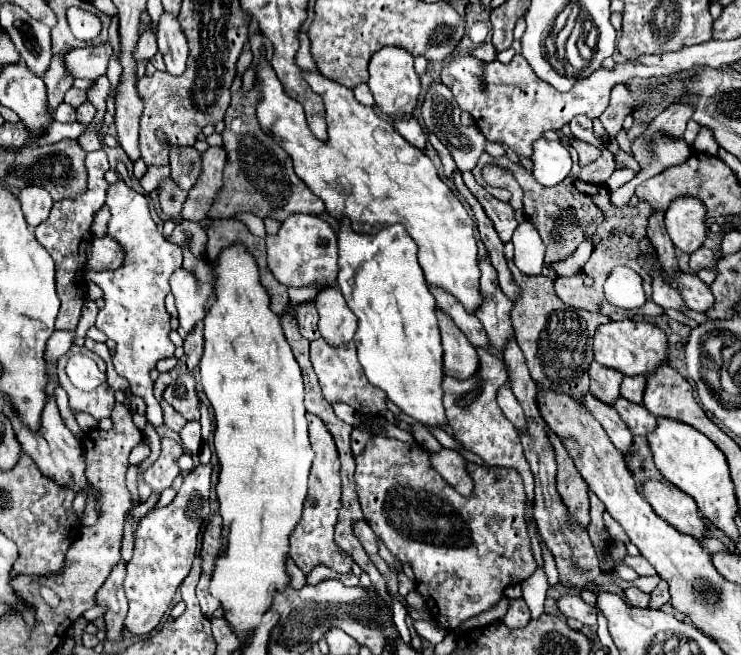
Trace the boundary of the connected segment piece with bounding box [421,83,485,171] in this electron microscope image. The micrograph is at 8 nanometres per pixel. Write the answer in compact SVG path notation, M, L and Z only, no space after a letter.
M433 83L433 87L429 89L429 93L423 99L423 107L421 107L425 125L431 133L435 133L441 143L449 149L451 157L455 159L459 171L471 171L479 159L479 155L483 153L485 147L485 137L481 135L481 131L477 127L463 127L459 117L461 117L461 109L457 107L457 101L453 99L451 91L443 85L443 83Z

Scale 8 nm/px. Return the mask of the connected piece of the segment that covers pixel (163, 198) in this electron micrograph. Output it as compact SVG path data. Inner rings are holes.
M171 179L163 181L161 187L159 187L159 203L161 203L163 213L165 213L169 219L177 219L177 217L179 217L179 213L181 213L179 207L181 207L181 203L185 201L185 197L187 197L187 193L181 191Z

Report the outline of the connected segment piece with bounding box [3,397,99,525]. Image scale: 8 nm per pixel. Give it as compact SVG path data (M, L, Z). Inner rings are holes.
M47 397L45 403L45 411L41 413L41 431L29 431L29 427L25 427L21 423L21 419L17 419L17 413L9 407L9 403L3 405L3 413L9 415L9 421L13 423L17 441L21 443L21 449L37 463L37 467L51 479L55 479L61 485L67 485L69 489L77 491L87 491L89 499L87 499L87 507L85 507L85 517L83 523L85 525L95 525L97 521L97 491L93 491L85 479L85 449L81 447L81 443L75 439L75 435L69 431L69 427L65 425L63 417L59 415L55 397Z

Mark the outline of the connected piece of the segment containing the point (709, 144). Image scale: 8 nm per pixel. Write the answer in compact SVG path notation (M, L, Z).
M701 127L701 131L697 133L697 139L693 141L693 149L699 153L707 153L707 155L717 155L717 141L713 139L713 133L707 127Z

